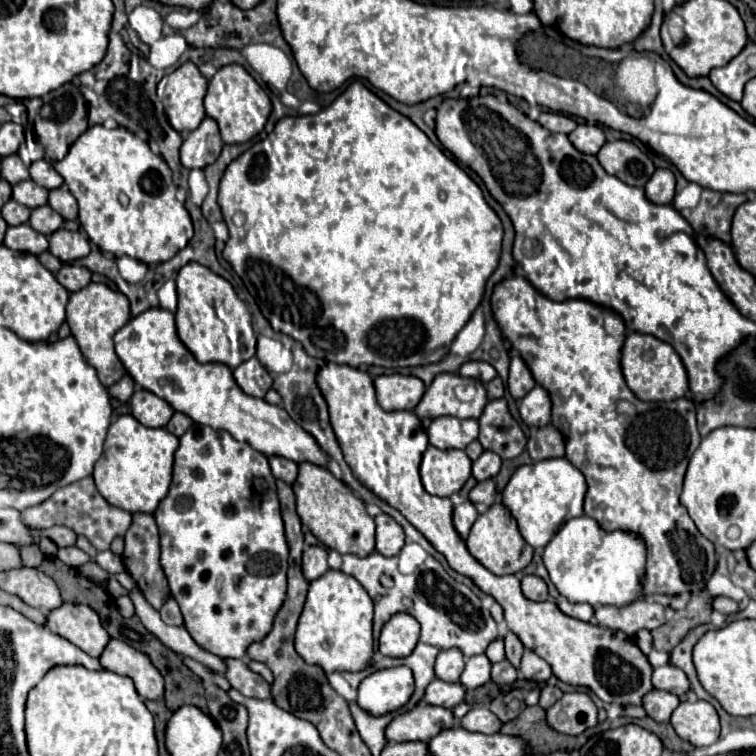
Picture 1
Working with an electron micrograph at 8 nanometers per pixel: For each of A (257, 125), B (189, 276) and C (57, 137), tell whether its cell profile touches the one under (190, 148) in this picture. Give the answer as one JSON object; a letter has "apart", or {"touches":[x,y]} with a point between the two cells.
{"A":{"touches":[218,128]},"B":"apart","C":"apart"}

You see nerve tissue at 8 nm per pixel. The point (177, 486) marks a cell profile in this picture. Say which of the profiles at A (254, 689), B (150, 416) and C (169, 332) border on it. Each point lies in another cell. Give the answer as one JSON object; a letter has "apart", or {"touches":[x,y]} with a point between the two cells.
{"A":{"touches":[235,658]},"B":"apart","C":{"touches":[233,437]}}

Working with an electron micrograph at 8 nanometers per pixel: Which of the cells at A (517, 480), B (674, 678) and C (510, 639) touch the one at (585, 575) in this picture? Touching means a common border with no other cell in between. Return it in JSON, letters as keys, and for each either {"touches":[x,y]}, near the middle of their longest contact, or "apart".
{"A":{"touches":[561,527]},"B":"apart","C":"apart"}

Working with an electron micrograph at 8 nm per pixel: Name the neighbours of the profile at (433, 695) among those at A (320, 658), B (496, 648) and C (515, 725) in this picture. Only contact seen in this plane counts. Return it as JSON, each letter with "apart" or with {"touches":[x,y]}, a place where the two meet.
{"A":"apart","B":"apart","C":"apart"}

